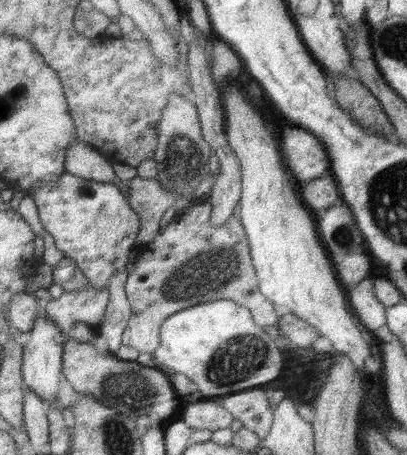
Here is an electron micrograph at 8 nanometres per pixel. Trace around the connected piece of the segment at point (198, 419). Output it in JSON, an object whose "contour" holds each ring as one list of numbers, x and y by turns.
{"contour":[[206,398,206,400,198,400,196,404,188,404,182,412,180,418,186,426,190,426,192,430,220,430,220,428,230,428,234,418,232,414,222,408,218,404,218,400,214,398]]}

